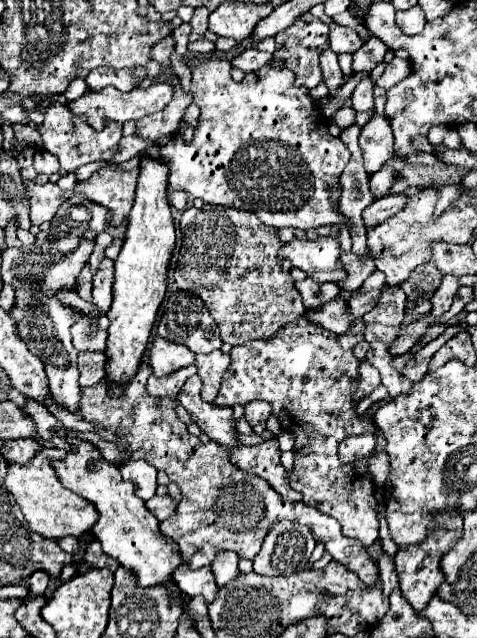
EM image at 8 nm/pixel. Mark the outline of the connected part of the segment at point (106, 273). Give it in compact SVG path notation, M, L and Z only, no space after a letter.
M105 257L93 279L93 305L101 315L107 315L109 311L111 287L113 287L113 261Z

